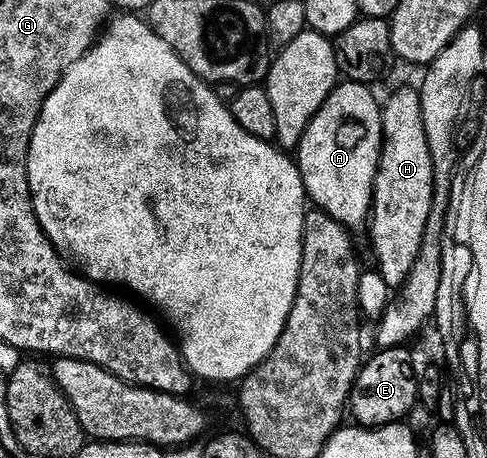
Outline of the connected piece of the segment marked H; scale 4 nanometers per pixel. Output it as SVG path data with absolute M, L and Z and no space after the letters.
M413 86L402 87L387 97L381 104L381 150L378 153L378 168L374 173L374 198L372 210L368 216L370 227L370 247L374 250L376 270L384 277L387 287L401 288L403 281L412 269L412 261L416 261L416 253L420 249L420 241L424 237L424 225L428 221L428 213L432 209L434 196L434 166L432 153L428 149L428 141L422 128L422 114L417 90Z

